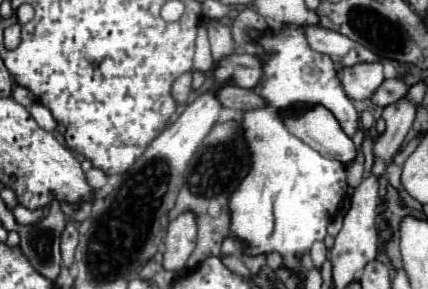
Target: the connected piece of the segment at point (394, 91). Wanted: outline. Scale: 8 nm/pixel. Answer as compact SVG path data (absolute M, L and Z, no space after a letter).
M392 78L392 80L384 80L382 84L380 84L380 88L372 94L372 104L376 104L376 106L388 106L390 102L396 102L398 98L402 98L402 94L406 94L406 90L408 90L408 86L402 82L402 80L398 80L398 78Z

